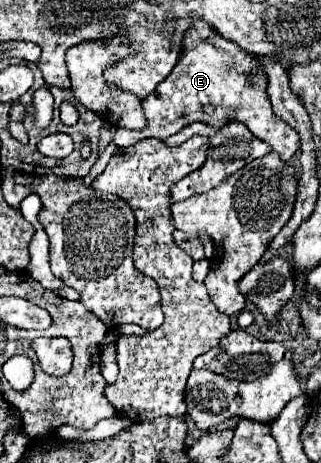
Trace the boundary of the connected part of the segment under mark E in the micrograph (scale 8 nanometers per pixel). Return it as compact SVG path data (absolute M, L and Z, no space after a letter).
M193 19L193 29L189 29L183 39L181 61L175 65L173 73L161 81L161 85L157 85L149 97L143 99L149 125L141 131L115 131L113 143L117 147L131 147L145 137L167 139L193 121L223 127L229 123L229 119L235 119L247 125L257 139L267 141L283 161L289 161L299 149L297 131L275 117L265 95L267 79L253 69L257 69L257 59L251 53L245 53L235 43L213 33L205 21Z

